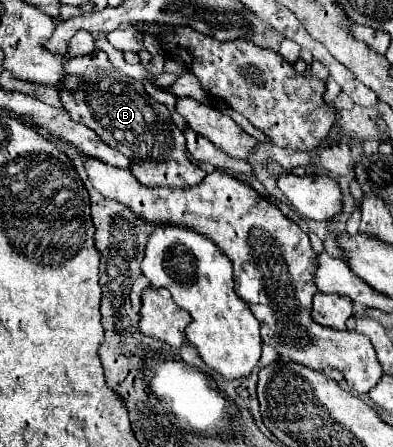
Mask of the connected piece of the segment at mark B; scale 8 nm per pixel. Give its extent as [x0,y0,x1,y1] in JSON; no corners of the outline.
[61,49,205,187]

